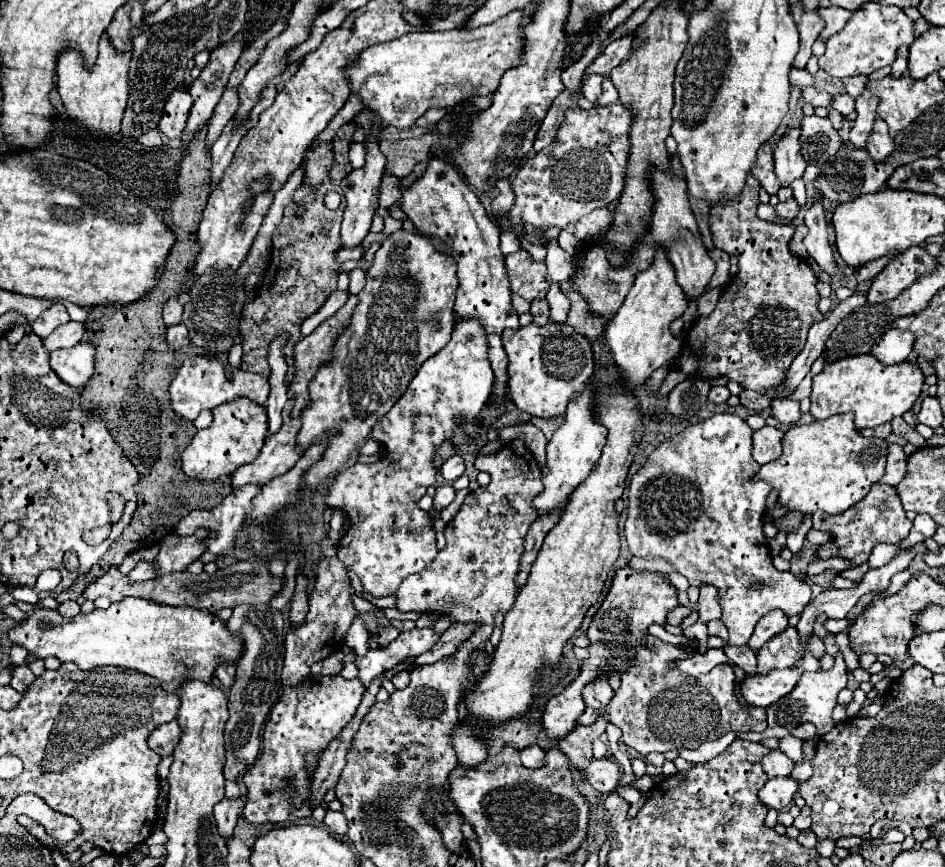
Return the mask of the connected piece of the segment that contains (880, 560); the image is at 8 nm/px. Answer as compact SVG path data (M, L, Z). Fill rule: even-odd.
M876 545L870 555L870 569L882 567L890 561L890 545Z

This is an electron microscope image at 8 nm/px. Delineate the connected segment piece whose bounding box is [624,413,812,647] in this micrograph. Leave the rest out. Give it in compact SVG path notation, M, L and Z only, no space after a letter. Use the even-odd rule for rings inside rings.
M720 413L686 427L682 433L656 447L648 461L630 479L628 487L628 517L624 533L632 555L664 557L688 581L714 585L722 608L721 620L730 631L728 645L738 647L748 643L758 619L768 611L780 609L786 617L800 615L812 599L806 581L796 579L790 571L788 575L780 573L772 565L768 539L762 531L766 497L772 487L764 481L752 481L758 469L760 465L752 459L752 429L748 423L734 413Z

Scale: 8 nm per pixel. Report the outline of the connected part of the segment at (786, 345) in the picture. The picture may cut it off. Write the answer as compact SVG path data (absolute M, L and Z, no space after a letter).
M750 173L736 199L718 201L710 209L712 243L738 257L738 275L722 291L714 313L700 317L690 329L676 367L690 379L728 377L756 393L790 397L792 393L782 391L786 371L804 349L810 325L822 321L824 315L818 311L820 295L810 265L788 249L794 227L758 219L758 191L760 183Z

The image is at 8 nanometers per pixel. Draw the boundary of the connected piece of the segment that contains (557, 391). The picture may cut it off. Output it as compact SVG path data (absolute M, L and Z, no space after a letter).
M548 321L546 327L530 323L518 331L506 329L502 343L508 355L508 395L516 407L534 417L550 419L566 413L566 405L586 389L594 373L594 357L588 341L568 323Z

